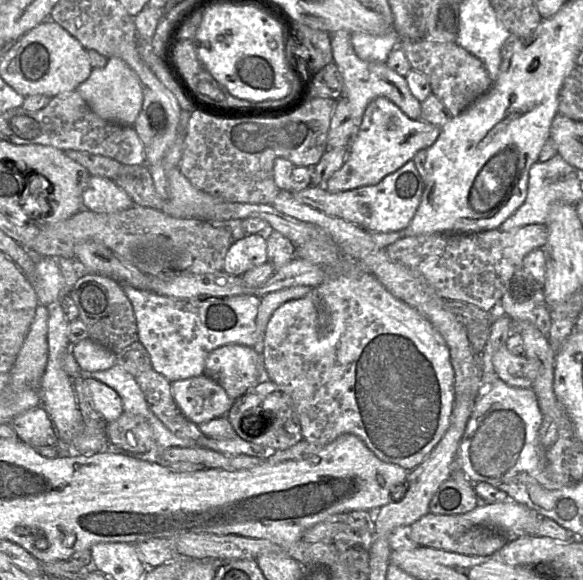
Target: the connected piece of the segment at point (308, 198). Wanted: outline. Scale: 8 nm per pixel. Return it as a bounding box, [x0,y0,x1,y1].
[292,160,423,233]

